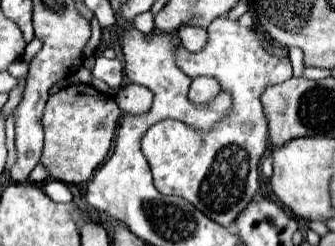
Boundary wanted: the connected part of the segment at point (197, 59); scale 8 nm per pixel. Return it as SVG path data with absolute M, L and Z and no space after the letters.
M218 17L210 23L208 35L210 35L208 45L198 53L190 53L178 43L176 63L186 75L212 75L214 79L218 79L220 87L232 95L230 113L222 121L214 123L214 127L210 131L196 131L196 129L184 125L182 121L174 121L174 119L160 121L160 123L152 125L150 131L144 135L142 151L152 167L154 185L160 193L184 197L194 207L198 207L204 215L208 215L212 221L216 221L224 227L230 227L234 223L234 219L244 211L244 207L252 201L254 193L260 187L258 163L266 151L266 135L268 135L268 119L264 115L260 95L264 93L266 87L288 81L292 77L292 65L290 65L288 57L282 59L282 57L268 53L260 43L258 31L238 25L238 21Z

